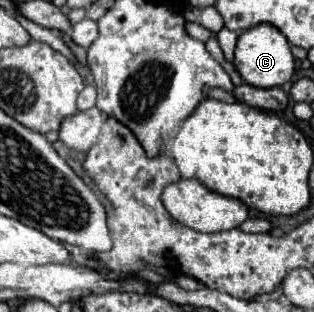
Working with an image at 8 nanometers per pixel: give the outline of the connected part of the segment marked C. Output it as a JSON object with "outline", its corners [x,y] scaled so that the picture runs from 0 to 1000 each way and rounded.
{"outline":[[[822,77],[822,83],[764,109],[752,167],[745,167],[745,212],[764,231],[771,256],[815,282],[898,276],[936,237],[936,186],[924,167],[924,141],[917,141],[911,115],[860,77]]]}

